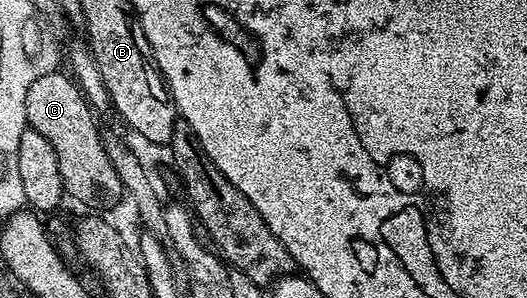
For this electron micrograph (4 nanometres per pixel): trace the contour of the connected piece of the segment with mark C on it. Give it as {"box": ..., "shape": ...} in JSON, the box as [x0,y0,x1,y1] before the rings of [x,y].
{"box":[26,72,126,212],"shape":[[[41,72],[34,84],[30,84],[30,92],[26,92],[28,124],[50,140],[58,156],[58,172],[62,172],[65,195],[88,206],[84,208],[89,211],[108,212],[104,210],[118,205],[120,197],[123,199],[126,193],[114,165],[110,164],[102,133],[96,127],[97,115],[84,99],[80,87],[67,73],[64,74]]]}

